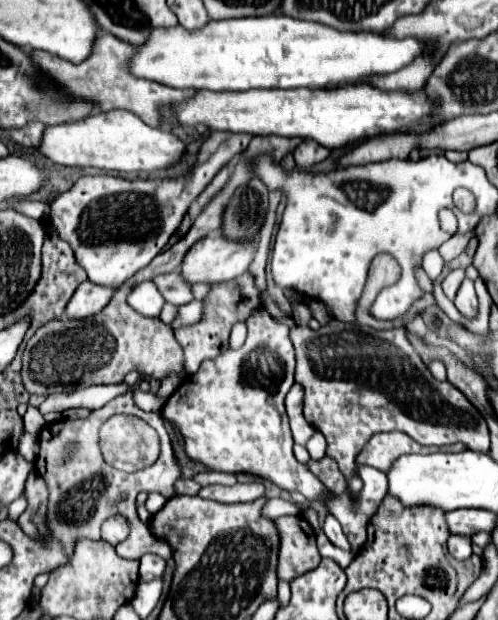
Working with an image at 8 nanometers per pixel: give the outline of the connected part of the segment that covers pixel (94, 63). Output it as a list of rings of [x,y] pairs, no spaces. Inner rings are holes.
[[[101,30],[99,38],[95,40],[95,52],[81,64],[71,64],[69,60],[63,60],[55,54],[39,52],[39,50],[33,52],[33,60],[39,64],[39,68],[43,72],[51,72],[51,76],[63,88],[67,88],[67,92],[71,92],[71,96],[79,96],[83,100],[99,104],[97,108],[101,112],[115,110],[115,108],[129,110],[129,112],[137,114],[147,126],[157,128],[163,124],[163,116],[159,114],[159,108],[177,106],[183,100],[189,100],[191,96],[195,96],[195,90],[173,90],[169,86],[163,86],[163,84],[157,84],[157,82],[131,74],[129,64],[137,50],[139,50],[137,46],[127,44],[127,42],[119,40],[117,36],[111,36],[111,32]]]

